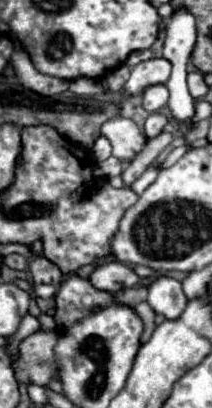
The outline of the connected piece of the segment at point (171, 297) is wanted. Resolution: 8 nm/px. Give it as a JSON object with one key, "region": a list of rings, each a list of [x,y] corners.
{"region":[[[160,278],[148,288],[148,304],[156,314],[162,314],[166,320],[176,320],[186,308],[186,296],[182,296],[182,284],[174,278]]]}

